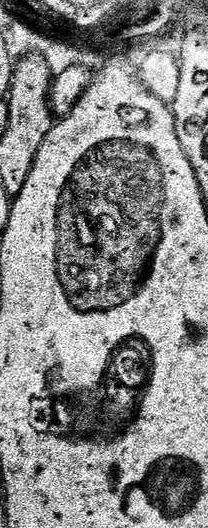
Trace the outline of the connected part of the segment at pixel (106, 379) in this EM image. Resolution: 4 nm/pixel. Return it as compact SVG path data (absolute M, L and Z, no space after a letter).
M128 334L128 338L120 338L112 350L108 350L108 362L104 362L104 370L100 370L100 378L96 378L96 386L80 386L80 390L48 390L48 398L36 398L32 402L32 410L36 410L36 422L44 426L44 434L52 434L52 438L60 438L60 442L120 442L134 428L135 422L144 422L144 402L148 402L148 394L152 394L152 380L156 379L156 346L152 346L152 338L148 334Z

